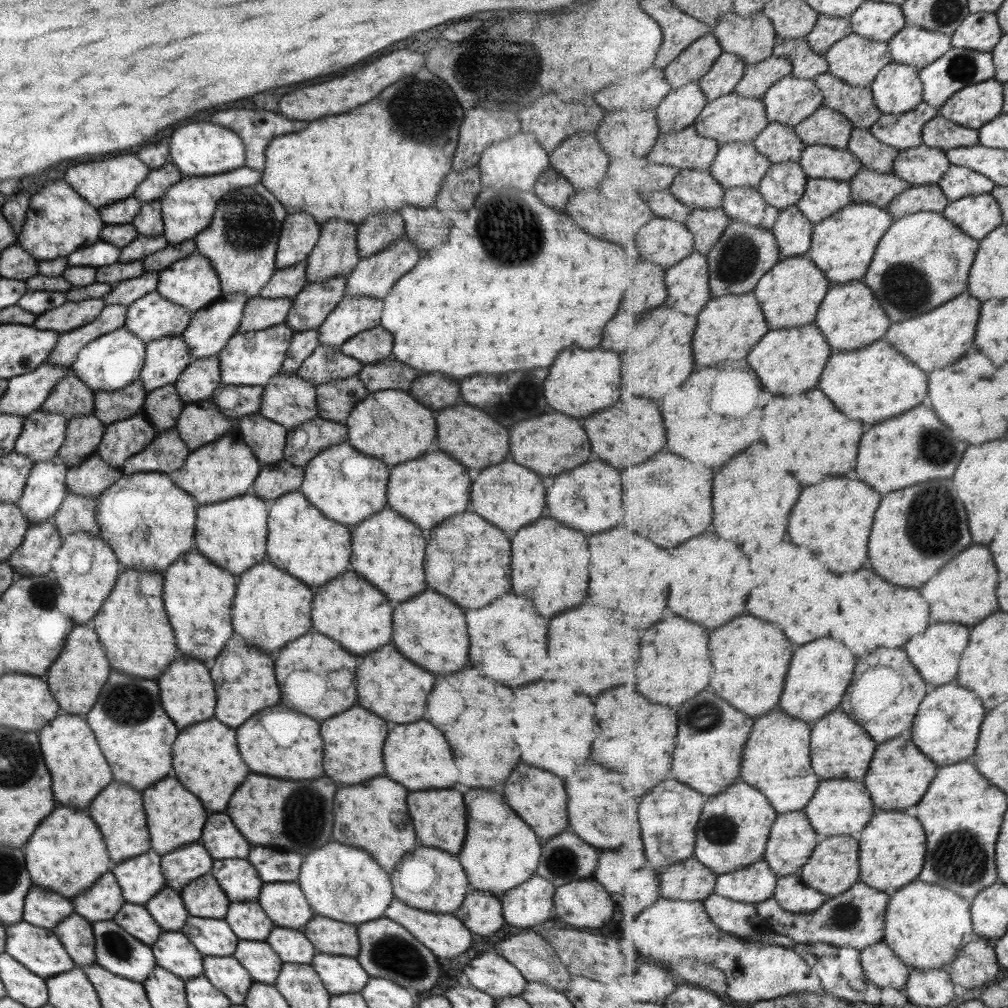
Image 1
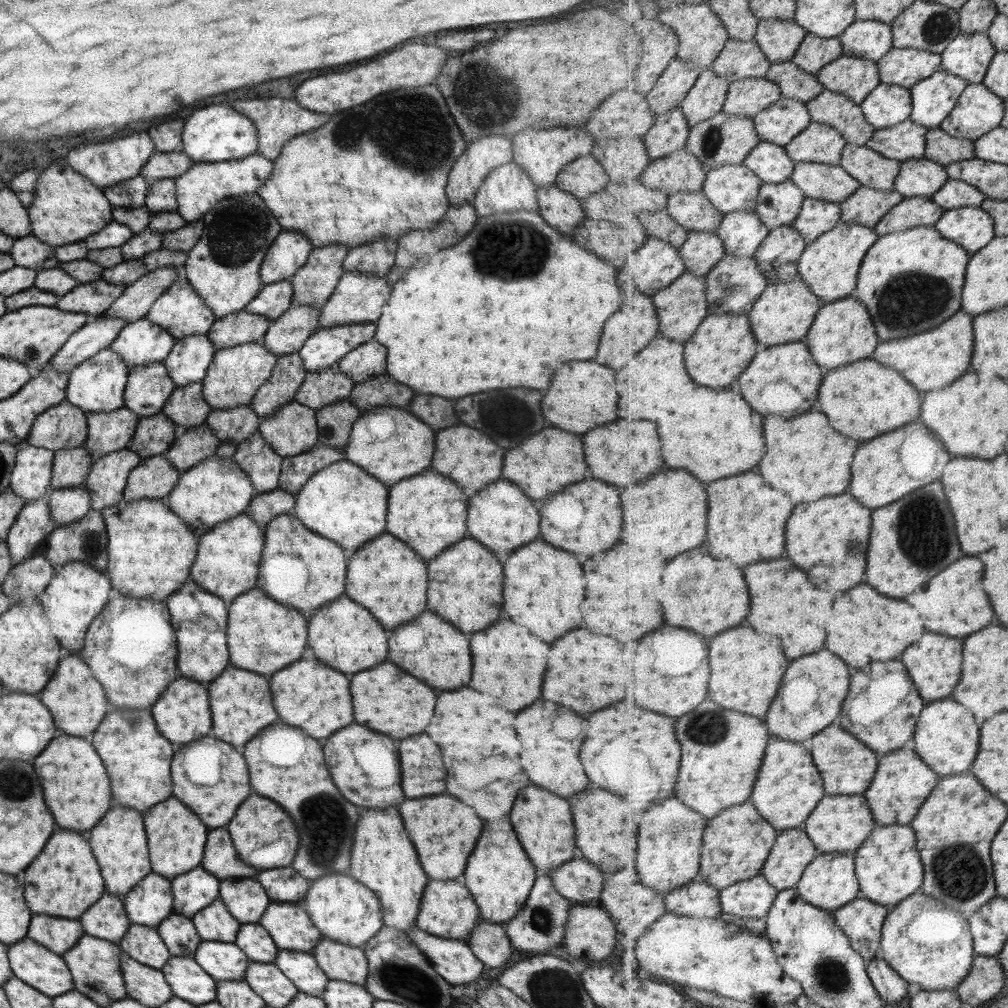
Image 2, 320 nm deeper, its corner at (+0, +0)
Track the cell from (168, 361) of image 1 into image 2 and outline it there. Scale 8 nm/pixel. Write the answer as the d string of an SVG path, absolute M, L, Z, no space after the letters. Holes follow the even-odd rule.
M161 362L128 371L123 394L125 409L136 414L138 419L155 416L161 413L174 388Z

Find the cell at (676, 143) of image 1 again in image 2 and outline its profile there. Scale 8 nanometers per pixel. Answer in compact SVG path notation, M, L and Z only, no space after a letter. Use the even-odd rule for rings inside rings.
M683 148L667 157L651 160L641 179L649 188L671 195L682 190L702 192L707 175L700 159Z

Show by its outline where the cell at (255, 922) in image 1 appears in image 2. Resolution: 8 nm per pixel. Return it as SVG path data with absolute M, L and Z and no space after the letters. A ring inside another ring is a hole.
M258 923L239 926L234 943L249 961L274 964L278 948Z

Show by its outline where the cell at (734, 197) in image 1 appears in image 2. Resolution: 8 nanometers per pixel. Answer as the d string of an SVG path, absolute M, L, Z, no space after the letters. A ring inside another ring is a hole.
M728 212L717 230L728 254L754 256L770 233L756 212Z

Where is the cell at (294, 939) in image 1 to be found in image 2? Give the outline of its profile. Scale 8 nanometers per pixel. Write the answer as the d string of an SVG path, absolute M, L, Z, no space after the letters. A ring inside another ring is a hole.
M278 950L274 965L295 986L299 993L321 998L327 978L319 970L312 954L296 950Z

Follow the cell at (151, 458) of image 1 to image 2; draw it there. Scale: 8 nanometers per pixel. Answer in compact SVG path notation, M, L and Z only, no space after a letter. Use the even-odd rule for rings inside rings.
M163 454L144 458L129 473L122 498L127 502L143 499L164 502L178 476Z

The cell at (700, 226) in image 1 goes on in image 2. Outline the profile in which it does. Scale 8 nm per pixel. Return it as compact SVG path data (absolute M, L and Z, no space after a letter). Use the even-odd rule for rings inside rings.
M690 231L688 239L679 248L686 270L706 276L726 255L726 248L717 232Z

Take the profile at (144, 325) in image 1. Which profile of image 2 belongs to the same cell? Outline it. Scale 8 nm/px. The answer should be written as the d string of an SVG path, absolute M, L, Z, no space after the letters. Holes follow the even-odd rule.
M144 317L127 323L108 346L122 358L127 371L141 369L152 362L163 362L174 345L174 338Z

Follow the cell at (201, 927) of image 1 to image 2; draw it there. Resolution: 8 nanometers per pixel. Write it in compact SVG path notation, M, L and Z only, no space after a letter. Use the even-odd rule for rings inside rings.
M201 940L192 959L215 983L243 981L248 958L233 942Z

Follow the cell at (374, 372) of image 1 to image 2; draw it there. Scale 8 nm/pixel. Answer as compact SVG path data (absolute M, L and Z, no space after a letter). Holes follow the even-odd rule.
M379 375L363 383L355 383L347 400L362 413L376 408L401 408L407 410L413 392L408 386L393 380L389 375Z

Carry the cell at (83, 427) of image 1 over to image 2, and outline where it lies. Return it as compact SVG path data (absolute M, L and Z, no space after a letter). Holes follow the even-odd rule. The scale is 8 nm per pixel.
M83 446L54 452L50 478L50 490L82 486L92 465Z

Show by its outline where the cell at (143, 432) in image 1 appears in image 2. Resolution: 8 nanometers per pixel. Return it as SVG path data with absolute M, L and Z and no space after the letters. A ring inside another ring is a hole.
M128 448L110 452L93 461L83 484L91 501L90 510L101 512L117 505L129 473L140 462L140 458Z

